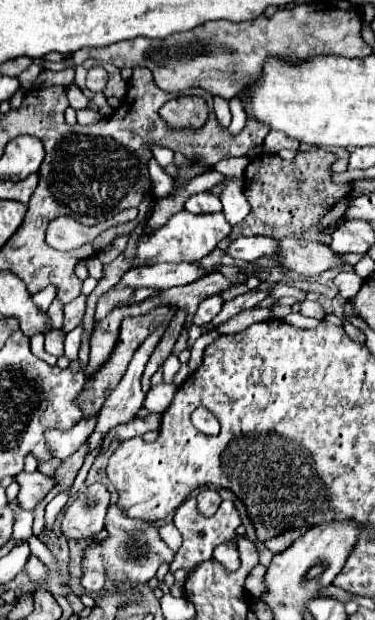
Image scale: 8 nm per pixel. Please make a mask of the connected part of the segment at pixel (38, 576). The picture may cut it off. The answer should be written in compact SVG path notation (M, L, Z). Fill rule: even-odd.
M30 555L24 571L26 571L28 579L30 579L32 583L36 583L36 585L42 585L42 583L48 579L48 569L46 569L46 565L44 565L36 555Z

